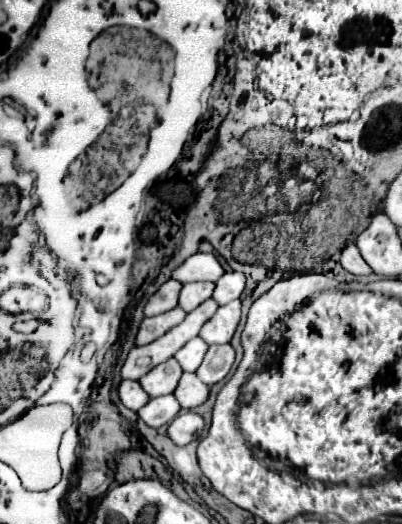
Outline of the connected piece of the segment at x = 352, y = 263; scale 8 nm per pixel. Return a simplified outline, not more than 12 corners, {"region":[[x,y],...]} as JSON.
{"region":[[355,244],[345,246],[341,264],[355,276],[371,276]]}

